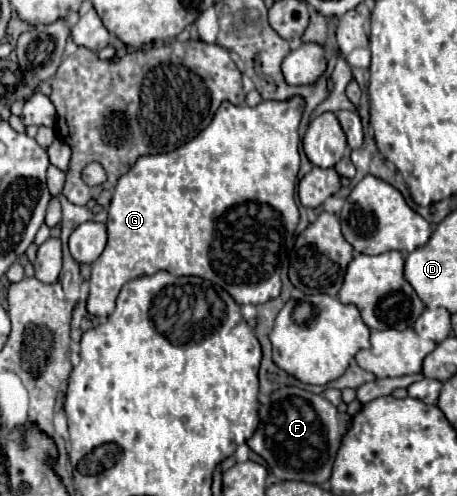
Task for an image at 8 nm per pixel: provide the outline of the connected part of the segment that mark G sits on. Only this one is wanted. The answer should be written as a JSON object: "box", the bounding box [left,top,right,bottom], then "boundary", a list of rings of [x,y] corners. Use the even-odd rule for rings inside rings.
{"box":[87,98,303,318],"boundary":[[[291,98],[289,102],[261,102],[257,104],[255,108],[249,108],[247,104],[241,104],[241,106],[233,106],[231,102],[223,102],[213,118],[213,122],[203,130],[199,132],[191,142],[187,142],[185,146],[173,150],[173,152],[167,152],[167,154],[157,154],[157,156],[141,156],[135,166],[123,174],[113,190],[113,198],[111,198],[111,204],[109,204],[109,218],[107,218],[107,246],[103,250],[103,254],[97,258],[97,262],[91,264],[91,278],[89,278],[89,284],[91,284],[91,290],[89,290],[89,298],[87,298],[87,312],[93,314],[93,316],[99,316],[99,318],[107,318],[113,310],[115,310],[115,300],[117,300],[117,294],[121,290],[121,286],[129,280],[135,280],[139,276],[149,276],[149,274],[155,274],[159,270],[167,270],[169,274],[173,276],[199,276],[199,278],[205,278],[217,286],[221,286],[223,290],[227,290],[233,300],[237,304],[265,304],[267,300],[273,300],[281,294],[281,260],[283,256],[287,254],[287,250],[291,250],[293,246],[293,234],[295,234],[295,228],[297,228],[297,222],[299,222],[299,208],[297,208],[297,202],[295,202],[295,184],[297,184],[297,172],[299,172],[299,120],[301,120],[301,112],[303,112],[303,102],[301,98]],[[253,204],[265,204],[271,208],[271,218],[269,222],[257,222],[257,216],[255,216],[255,210],[251,210]],[[243,206],[247,206],[247,212],[249,212],[249,218],[247,220],[241,220],[241,216],[237,214],[237,210],[241,210]],[[257,242],[261,244],[263,242],[263,250],[261,250],[261,258],[257,260],[251,260],[253,256],[253,246],[257,246]]]}

